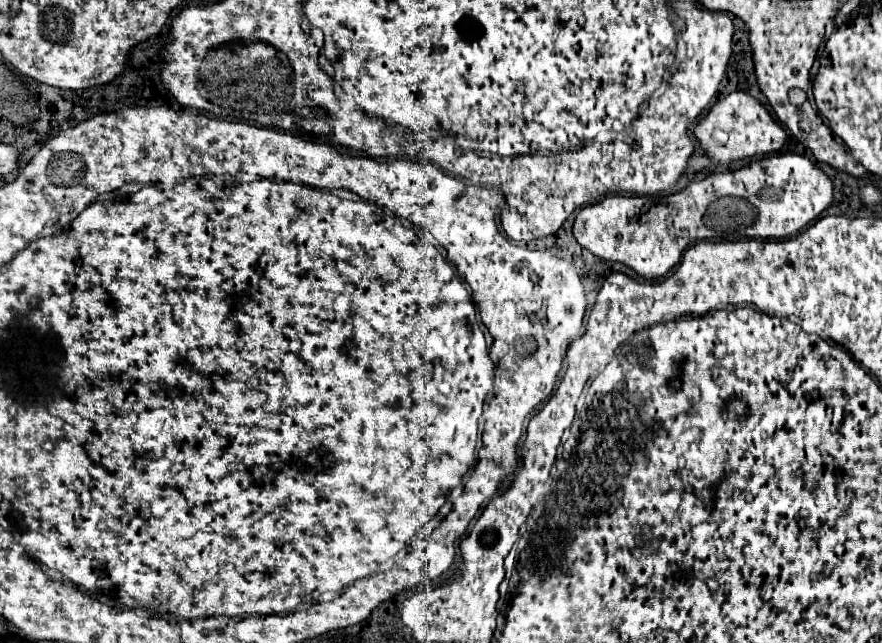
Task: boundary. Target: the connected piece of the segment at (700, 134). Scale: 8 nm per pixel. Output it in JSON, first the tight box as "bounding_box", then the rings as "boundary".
{"bounding_box":[693,91,787,165],"boundary":[[[741,91],[717,101],[711,107],[711,111],[693,127],[693,135],[699,139],[703,153],[717,165],[777,153],[787,139],[785,131],[771,119],[767,109],[759,101]]]}

